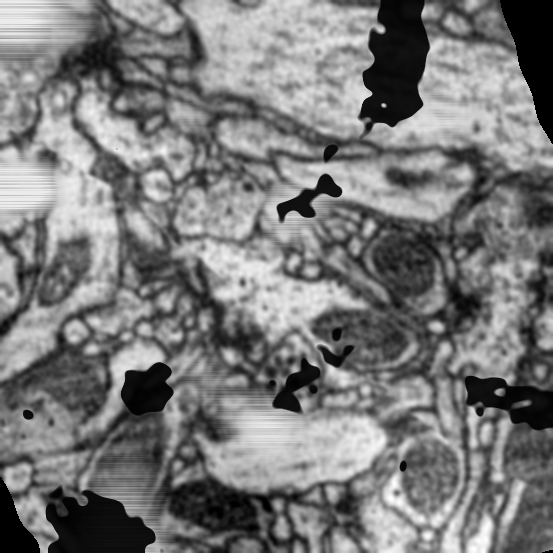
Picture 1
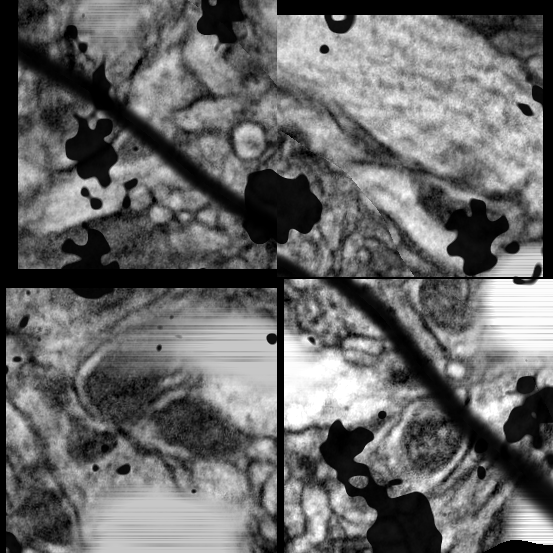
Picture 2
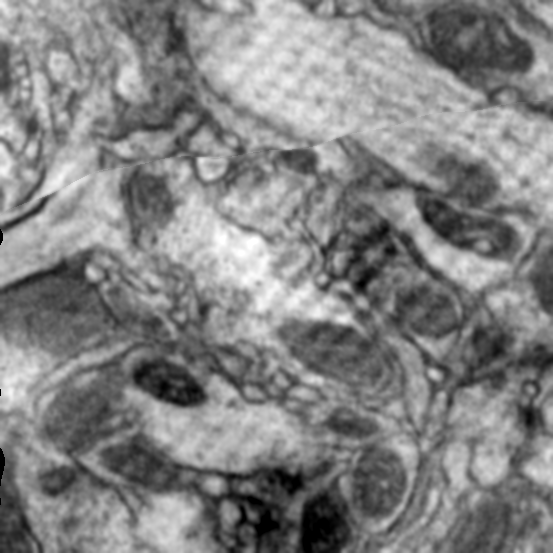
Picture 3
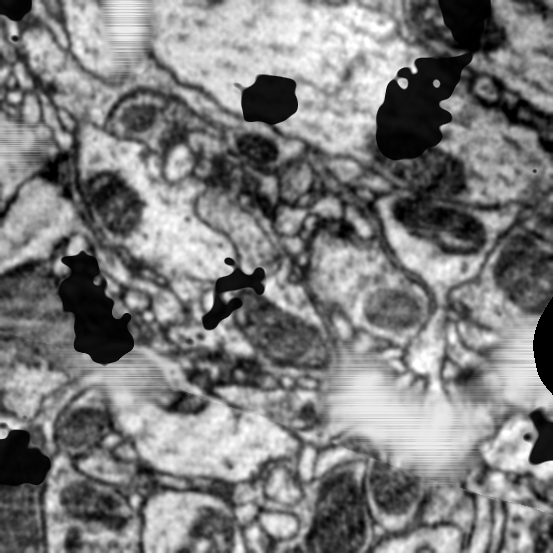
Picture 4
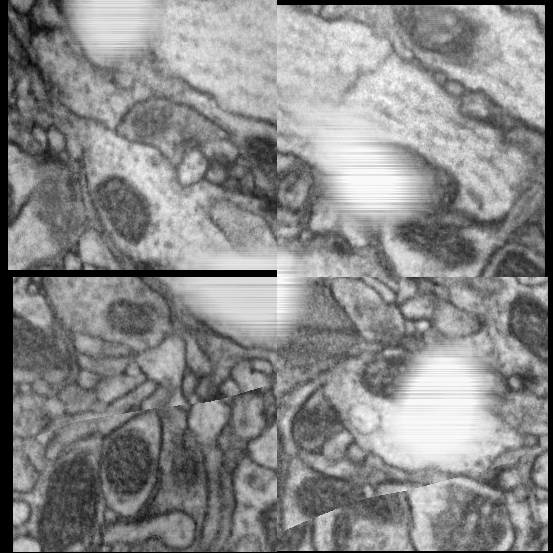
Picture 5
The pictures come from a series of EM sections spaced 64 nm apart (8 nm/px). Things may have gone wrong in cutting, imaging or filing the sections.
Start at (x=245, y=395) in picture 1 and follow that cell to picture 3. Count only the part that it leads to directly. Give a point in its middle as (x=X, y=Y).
(x=119, y=298)

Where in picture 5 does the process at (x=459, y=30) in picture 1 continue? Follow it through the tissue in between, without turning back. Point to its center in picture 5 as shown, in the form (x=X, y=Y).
(x=479, y=108)

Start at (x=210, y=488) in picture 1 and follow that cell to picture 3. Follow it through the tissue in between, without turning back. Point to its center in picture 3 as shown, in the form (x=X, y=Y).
(x=115, y=460)

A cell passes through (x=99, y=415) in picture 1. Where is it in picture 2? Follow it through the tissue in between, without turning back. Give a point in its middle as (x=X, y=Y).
(x=184, y=245)

